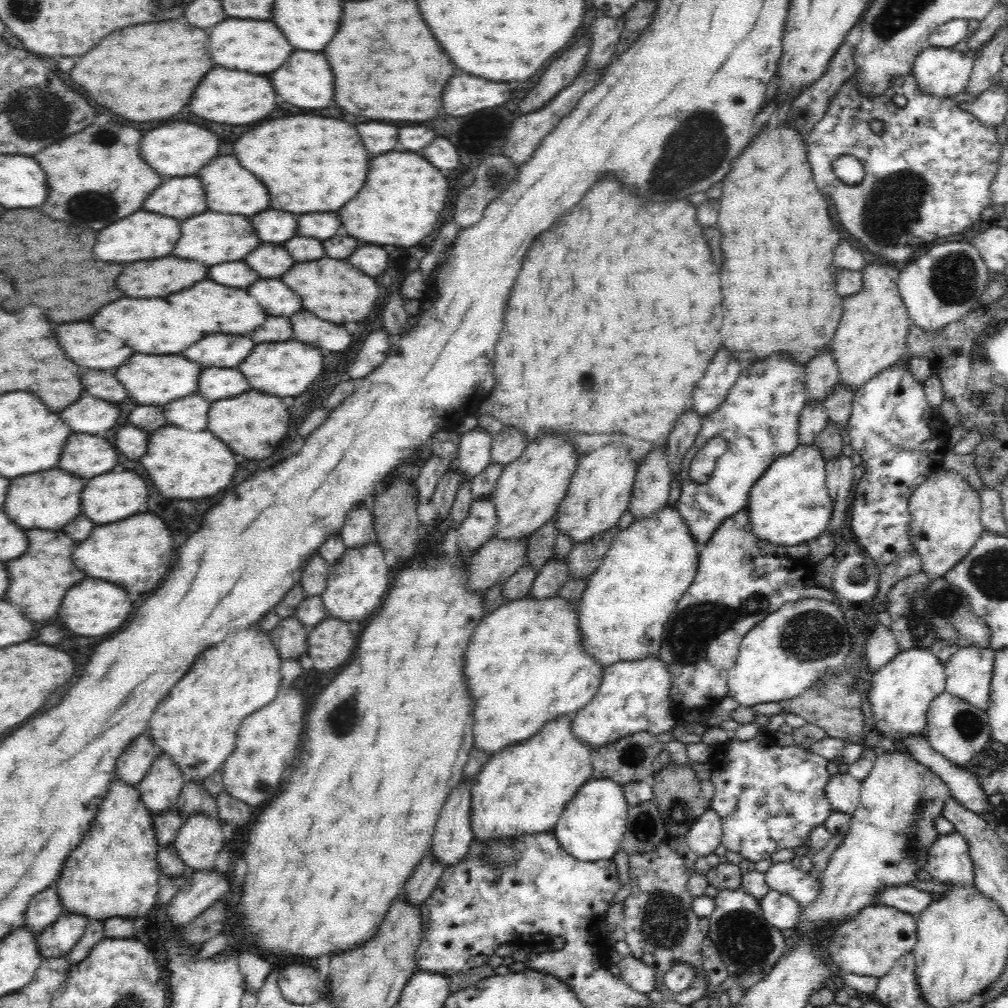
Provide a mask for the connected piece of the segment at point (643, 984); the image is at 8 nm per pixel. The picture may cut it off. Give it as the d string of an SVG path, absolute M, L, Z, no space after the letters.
M632 953L623 956L617 965L620 969L621 980L635 992L649 994L657 989L654 970Z

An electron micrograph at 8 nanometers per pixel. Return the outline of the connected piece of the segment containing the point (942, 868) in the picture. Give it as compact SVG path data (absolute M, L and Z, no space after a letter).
M956 831L936 835L927 850L925 870L946 885L973 884L972 861L966 841Z

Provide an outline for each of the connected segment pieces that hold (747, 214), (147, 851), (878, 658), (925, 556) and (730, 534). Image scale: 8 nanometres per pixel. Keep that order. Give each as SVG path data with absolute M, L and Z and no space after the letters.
M778 123L775 127L766 127L765 125L756 131L753 139L744 148L744 152L732 160L730 170L722 180L721 193L719 196L720 212L718 215L718 227L722 231L722 252L724 252L724 268L722 274L719 274L722 280L722 303L724 308L724 322L722 328L721 340L724 340L724 346L738 358L738 360L758 360L763 359L772 353L784 351L786 355L792 355L792 359L796 363L806 364L812 356L820 349L829 346L832 335L838 326L841 314L843 313L842 296L837 292L836 268L832 264L832 252L834 248L840 244L842 236L840 232L834 232L834 222L830 218L828 212L828 202L824 198L824 194L818 190L816 181L814 181L814 173L812 173L812 165L808 162L809 151L804 136L800 131L786 125L786 123Z
M116 780L110 784L110 790L102 802L102 810L96 814L86 838L70 856L58 878L58 895L62 899L64 910L80 913L89 919L106 920L111 916L122 916L136 919L146 914L158 900L158 876L160 866L157 860L159 844L152 825L153 814L144 805L140 791L134 785Z
M879 623L873 628L872 636L866 646L866 666L870 674L876 674L887 662L898 653L899 646L892 632Z
M939 469L920 483L910 496L909 512L913 518L911 535L928 576L944 576L962 560L984 532L981 522L981 498L960 473Z
M743 509L741 512L730 516L730 518L726 518L726 520L718 526L718 529L714 532L709 541L699 547L698 573L696 578L694 578L694 582L690 585L690 588L687 588L686 592L681 596L674 612L666 622L662 646L658 654L658 656L662 657L662 661L666 661L666 665L668 665L670 673L672 673L672 681L674 681L674 684L672 685L674 685L674 688L672 688L672 692L670 692L672 693L670 699L672 699L672 704L676 709L675 715L677 724L680 724L682 711L690 709L700 711L709 710L712 707L716 707L724 696L728 695L729 688L726 684L726 680L728 680L728 670L730 670L730 666L734 664L742 638L750 631L752 624L756 626L758 622L764 620L764 618L766 618L766 616L771 612L776 612L776 610L787 602L793 603L794 601L805 598L820 598L820 600L828 600L833 603L838 601L836 600L837 597L835 596L834 590L832 590L832 592L828 592L826 588L816 586L816 584L814 584L812 570L810 570L810 568L804 568L804 566L798 562L798 559L792 558L788 554L785 546L772 544L764 539L758 539L758 537L752 533L752 525L750 524L748 509Z

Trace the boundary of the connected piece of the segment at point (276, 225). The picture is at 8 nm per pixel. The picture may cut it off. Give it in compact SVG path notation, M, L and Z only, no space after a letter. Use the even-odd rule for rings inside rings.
M264 210L256 216L252 216L250 224L252 224L256 236L266 244L268 242L282 244L288 238L292 238L294 230L296 230L296 218L288 212L278 212L278 210Z

